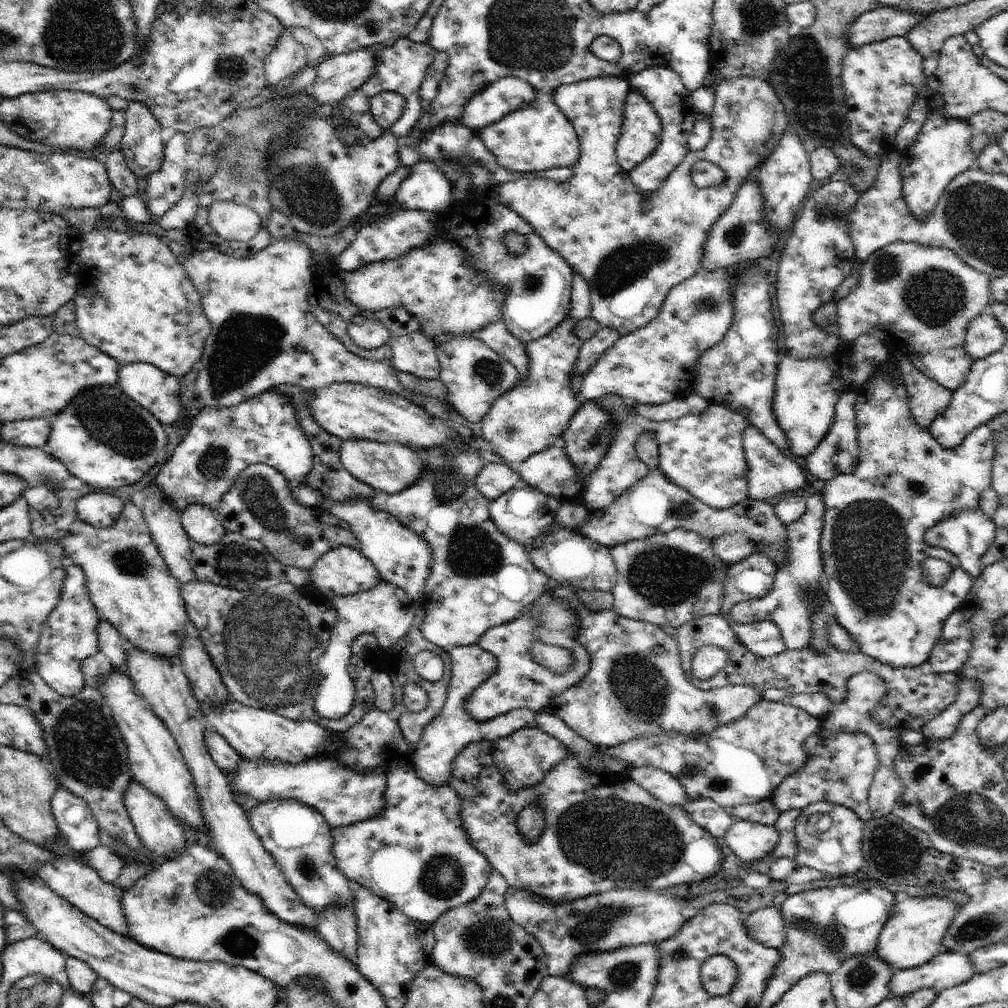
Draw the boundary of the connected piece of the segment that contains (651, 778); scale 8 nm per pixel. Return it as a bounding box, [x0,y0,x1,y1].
[628,766,687,806]

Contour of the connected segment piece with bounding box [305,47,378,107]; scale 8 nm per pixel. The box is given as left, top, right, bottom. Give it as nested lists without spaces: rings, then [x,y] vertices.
[[[366,47],[315,63],[315,81],[305,93],[322,107],[334,106],[376,74],[376,51],[377,48]]]

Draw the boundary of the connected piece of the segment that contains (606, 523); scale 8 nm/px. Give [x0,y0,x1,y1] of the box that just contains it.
[580,466,788,568]

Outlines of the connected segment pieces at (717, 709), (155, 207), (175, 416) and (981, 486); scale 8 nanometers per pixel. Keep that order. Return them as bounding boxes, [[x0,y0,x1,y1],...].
[[544,585,764,748],[144,133,188,217],[118,363,186,427],[820,355,995,668]]

